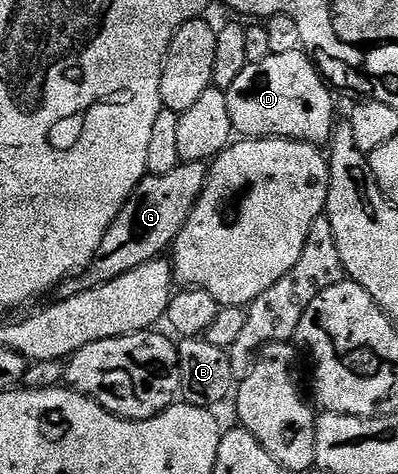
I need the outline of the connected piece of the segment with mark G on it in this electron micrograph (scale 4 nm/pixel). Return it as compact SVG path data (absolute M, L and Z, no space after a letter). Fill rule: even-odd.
M180 162L173 172L148 174L141 179L105 232L90 266L82 275L82 285L99 286L102 282L113 280L141 264L166 255L179 235L183 221L191 214L191 207L203 191L208 169L208 163L205 162Z

